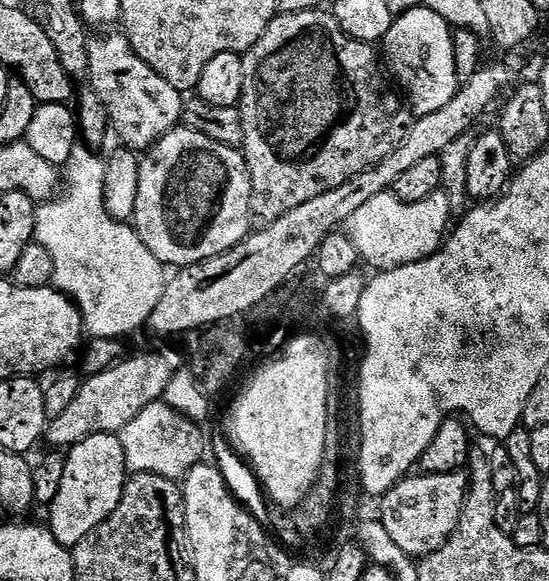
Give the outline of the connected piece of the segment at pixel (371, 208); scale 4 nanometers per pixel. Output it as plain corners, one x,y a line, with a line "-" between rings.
393,191
376,194
365,206
360,206
352,218
344,225
352,246
363,261
370,263
374,270
399,268
405,264
415,264
417,260
427,260
433,252
442,247
447,235
446,223
452,209
450,198
445,191
434,192
420,202
404,202

